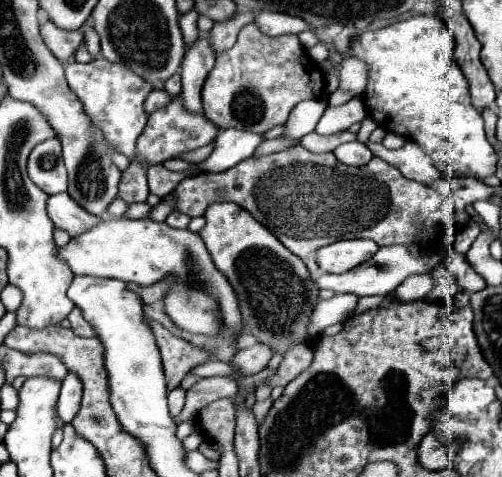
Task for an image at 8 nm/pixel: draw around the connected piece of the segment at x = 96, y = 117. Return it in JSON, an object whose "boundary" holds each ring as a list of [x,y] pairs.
{"boundary":[[[97,57],[97,61],[91,63],[67,63],[65,77],[69,87],[81,99],[85,113],[91,117],[91,121],[95,121],[95,125],[99,125],[99,129],[103,129],[103,135],[113,145],[113,149],[133,159],[135,141],[147,125],[143,101],[149,95],[151,85],[147,85],[147,81],[131,73],[127,67],[109,63],[103,57]]]}

